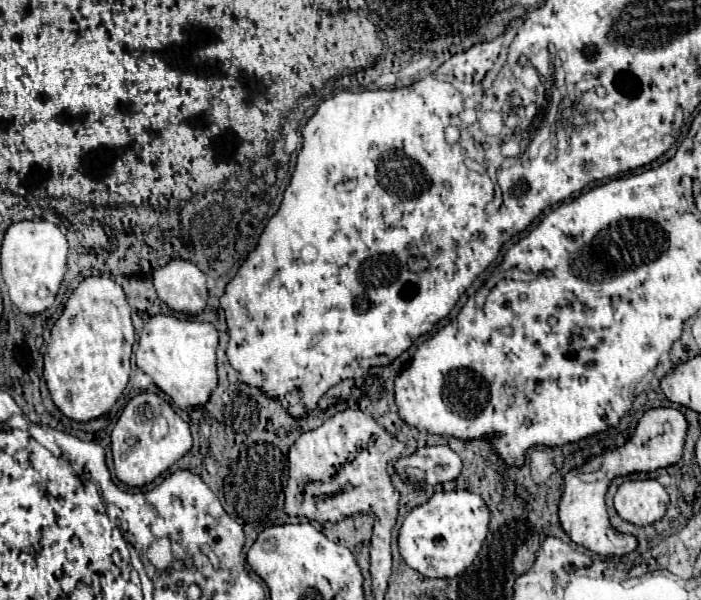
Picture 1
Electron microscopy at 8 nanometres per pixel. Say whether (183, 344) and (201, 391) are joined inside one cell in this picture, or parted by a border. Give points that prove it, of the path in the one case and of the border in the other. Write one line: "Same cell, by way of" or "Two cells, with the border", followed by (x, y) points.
Same cell, by way of (194, 368)

